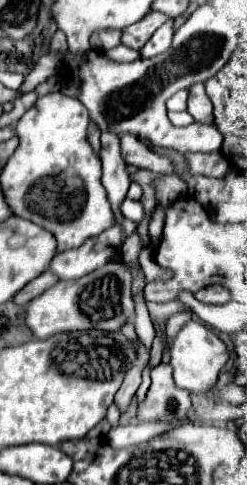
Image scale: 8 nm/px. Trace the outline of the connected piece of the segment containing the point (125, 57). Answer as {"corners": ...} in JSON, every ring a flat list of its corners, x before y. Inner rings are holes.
{"corners":[[117,45,117,47,109,49,109,51,105,51,105,55,107,55,107,59,117,61,117,63,131,63,131,61,139,59,139,53,133,51,133,49,127,49,125,45]]}

